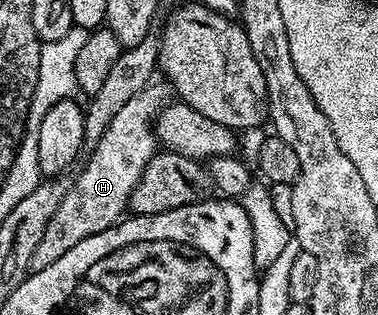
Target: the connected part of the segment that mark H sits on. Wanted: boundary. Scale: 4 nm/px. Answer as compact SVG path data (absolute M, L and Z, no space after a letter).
M150 83L114 119L110 119L110 127L106 127L106 135L91 146L88 162L80 174L75 174L72 189L62 199L58 211L54 211L54 219L50 219L50 227L42 234L42 243L34 250L32 269L50 267L54 259L62 259L70 247L82 243L90 235L98 235L98 231L106 231L125 216L128 200L138 187L138 181L148 160L158 152L158 142L154 122L156 114L164 108L170 97L167 84Z

